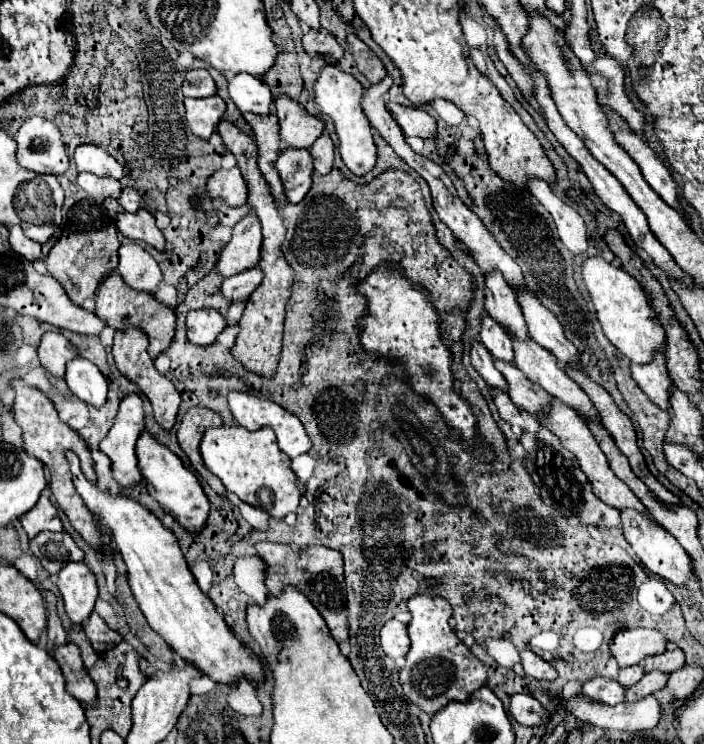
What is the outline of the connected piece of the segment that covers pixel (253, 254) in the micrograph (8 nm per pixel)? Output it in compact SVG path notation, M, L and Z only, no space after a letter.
M246 214L232 230L232 240L222 250L220 260L214 270L222 280L236 276L244 270L250 270L258 264L260 258L260 222L256 214Z

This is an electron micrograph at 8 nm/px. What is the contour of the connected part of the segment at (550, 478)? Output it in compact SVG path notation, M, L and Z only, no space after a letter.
M542 428L536 436L522 434L520 444L526 448L526 470L530 472L534 484L540 490L540 496L544 500L550 500L552 508L558 510L566 520L580 522L580 524L592 524L592 526L604 526L604 528L620 528L620 512L602 500L598 500L592 492L592 486L588 484L588 478L576 464L576 458L572 452L568 452L556 434L552 434L548 428Z

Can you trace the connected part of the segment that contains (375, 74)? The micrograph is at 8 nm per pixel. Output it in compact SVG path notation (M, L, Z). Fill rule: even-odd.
M348 34L346 42L348 42L350 52L352 52L352 56L354 56L356 68L358 68L370 82L382 80L382 78L386 76L386 70L384 70L382 62L372 54L372 50L370 50L362 40L358 40L354 34Z

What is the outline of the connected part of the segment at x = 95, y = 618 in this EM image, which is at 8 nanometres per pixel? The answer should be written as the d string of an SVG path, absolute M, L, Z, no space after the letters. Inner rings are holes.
M96 612L82 624L82 628L86 632L86 638L92 642L92 648L96 648L98 654L122 642L122 636L116 630L112 630Z

